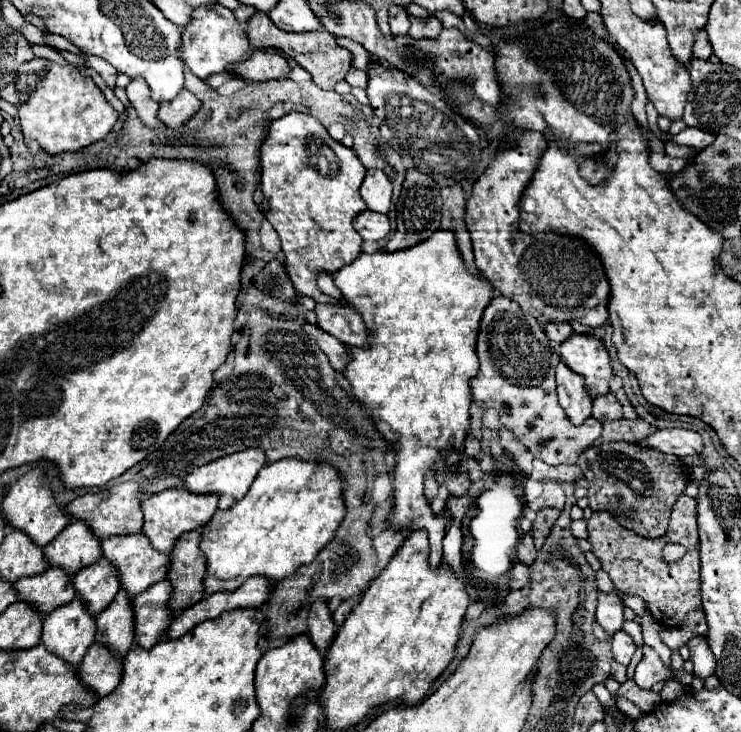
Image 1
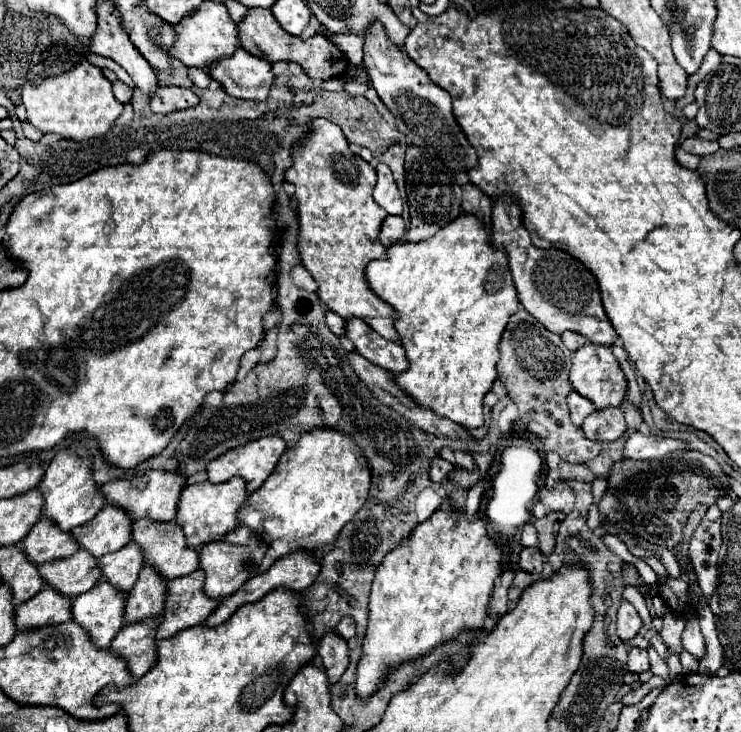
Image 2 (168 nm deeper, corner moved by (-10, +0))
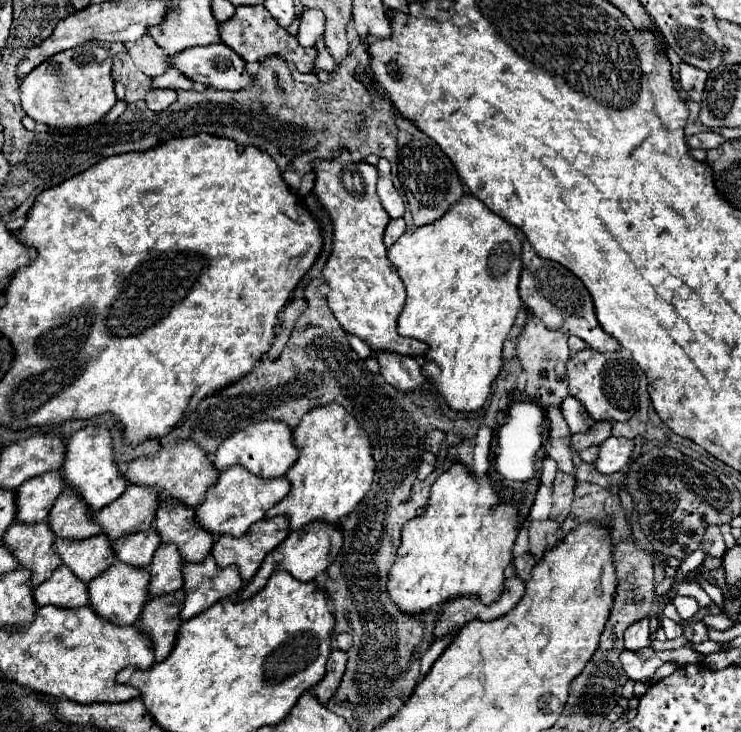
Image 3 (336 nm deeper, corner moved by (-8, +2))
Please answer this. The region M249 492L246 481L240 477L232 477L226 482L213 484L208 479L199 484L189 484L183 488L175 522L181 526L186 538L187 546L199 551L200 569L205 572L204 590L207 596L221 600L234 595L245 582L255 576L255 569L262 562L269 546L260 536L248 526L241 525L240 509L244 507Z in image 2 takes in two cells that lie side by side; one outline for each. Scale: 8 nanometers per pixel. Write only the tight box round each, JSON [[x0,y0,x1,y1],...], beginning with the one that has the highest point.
[[175,477,249,551],[199,525,269,600]]

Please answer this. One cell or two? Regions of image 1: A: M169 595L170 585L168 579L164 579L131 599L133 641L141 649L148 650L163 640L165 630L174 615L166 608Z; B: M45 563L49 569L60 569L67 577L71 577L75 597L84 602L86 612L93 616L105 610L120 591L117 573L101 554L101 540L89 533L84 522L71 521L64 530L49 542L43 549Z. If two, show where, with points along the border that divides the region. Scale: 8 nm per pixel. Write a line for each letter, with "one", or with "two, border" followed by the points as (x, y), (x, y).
A: one
B: two, border (101, 557), (90, 565), (84, 566), (71, 577)

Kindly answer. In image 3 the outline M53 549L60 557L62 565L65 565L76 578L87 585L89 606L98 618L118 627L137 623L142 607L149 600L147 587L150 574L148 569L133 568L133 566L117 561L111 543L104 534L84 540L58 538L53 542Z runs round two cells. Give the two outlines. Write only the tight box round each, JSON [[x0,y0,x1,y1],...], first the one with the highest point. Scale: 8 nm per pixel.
[[53,534,117,585],[88,561,149,627]]

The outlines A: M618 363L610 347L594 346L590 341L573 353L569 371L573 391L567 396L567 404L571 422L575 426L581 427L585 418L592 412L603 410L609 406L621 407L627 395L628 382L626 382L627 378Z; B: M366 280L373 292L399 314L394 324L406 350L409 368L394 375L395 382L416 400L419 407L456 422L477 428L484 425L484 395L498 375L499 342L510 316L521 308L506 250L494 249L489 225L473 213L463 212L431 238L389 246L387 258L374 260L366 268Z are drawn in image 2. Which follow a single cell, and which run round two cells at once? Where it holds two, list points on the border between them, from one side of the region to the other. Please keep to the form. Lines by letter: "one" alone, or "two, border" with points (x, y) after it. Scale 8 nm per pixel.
A: two, border (573, 391), (577, 391), (585, 397), (595, 410)
B: one

